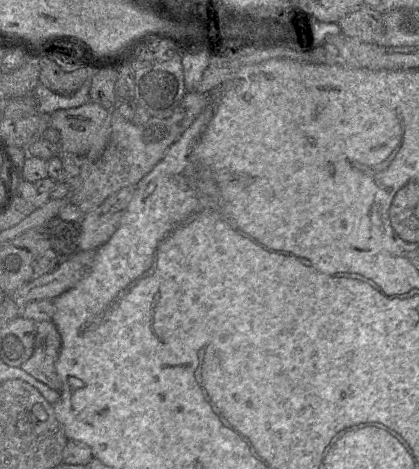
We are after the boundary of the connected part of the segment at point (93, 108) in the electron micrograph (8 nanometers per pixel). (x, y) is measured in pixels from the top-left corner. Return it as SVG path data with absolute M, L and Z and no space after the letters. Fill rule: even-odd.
M88 102L77 108L53 112L48 127L60 132L61 152L97 158L110 140L111 115L101 105Z

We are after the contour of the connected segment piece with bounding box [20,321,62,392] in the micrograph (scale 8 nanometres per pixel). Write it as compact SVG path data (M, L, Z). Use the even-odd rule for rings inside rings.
M52 321L36 322L34 351L20 368L51 389L60 392L61 380L56 371L56 361L61 347L60 334Z

